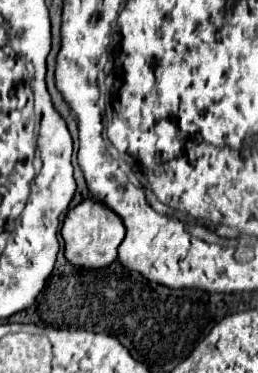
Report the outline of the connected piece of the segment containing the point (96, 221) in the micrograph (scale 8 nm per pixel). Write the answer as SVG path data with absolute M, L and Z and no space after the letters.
M87 198L85 202L77 204L75 208L69 210L61 236L65 240L65 258L81 270L103 270L117 258L117 248L123 242L125 228L123 222L113 214L109 208L93 202Z

